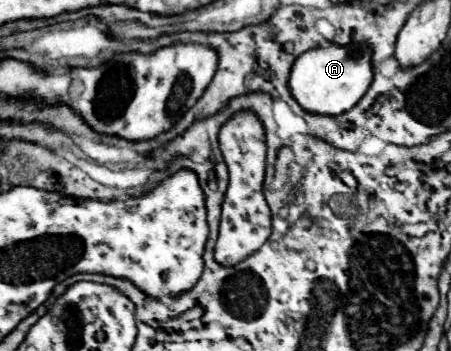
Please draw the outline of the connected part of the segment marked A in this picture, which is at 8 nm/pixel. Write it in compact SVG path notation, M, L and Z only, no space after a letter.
M318 46L308 52L304 52L292 68L290 74L290 90L292 96L300 102L300 106L314 114L326 114L326 116L338 116L352 106L358 104L358 100L366 94L368 86L374 80L374 68L372 68L372 50L362 50L368 46Z

